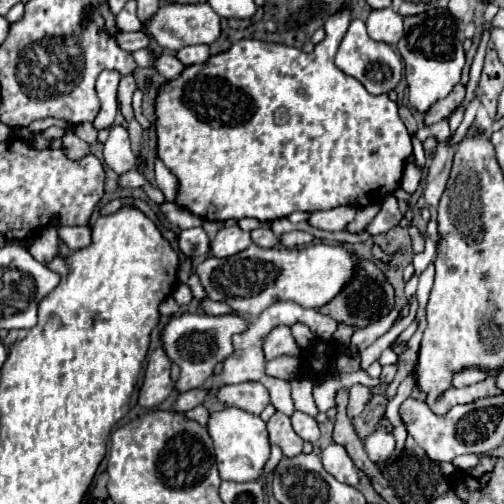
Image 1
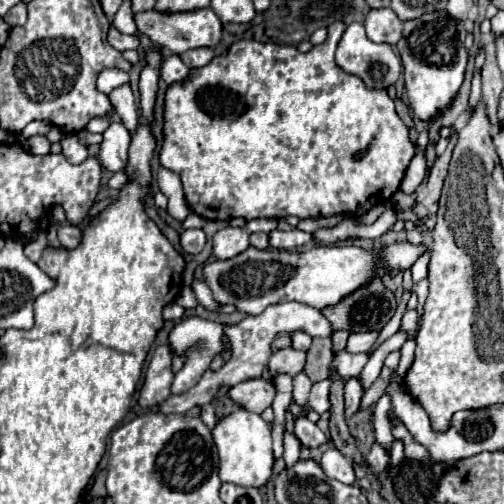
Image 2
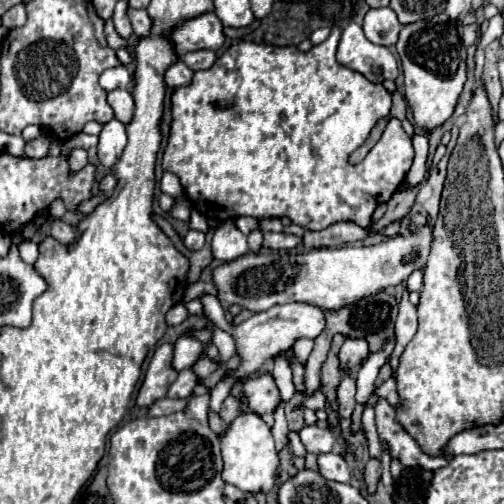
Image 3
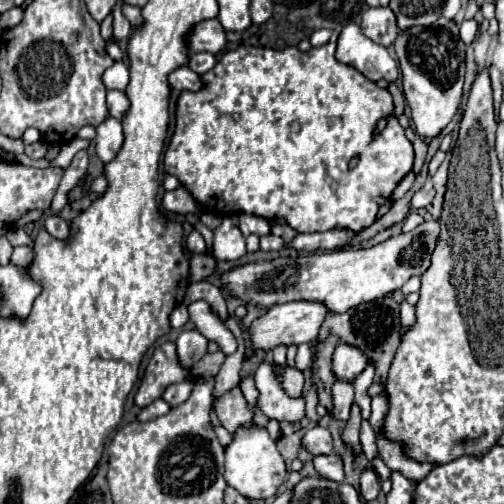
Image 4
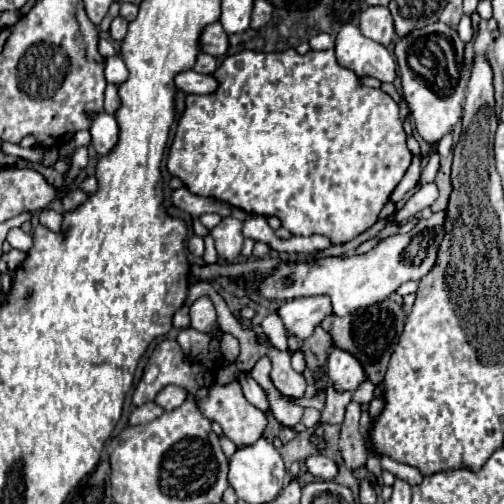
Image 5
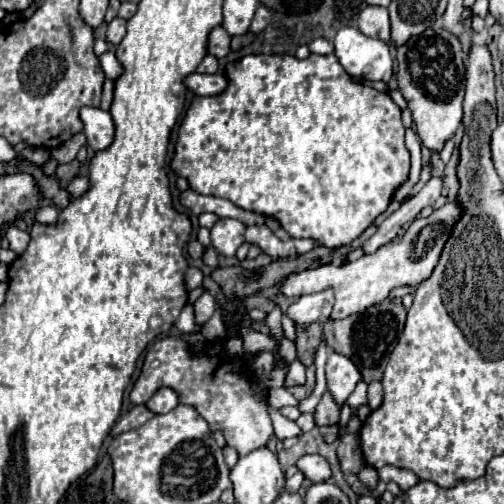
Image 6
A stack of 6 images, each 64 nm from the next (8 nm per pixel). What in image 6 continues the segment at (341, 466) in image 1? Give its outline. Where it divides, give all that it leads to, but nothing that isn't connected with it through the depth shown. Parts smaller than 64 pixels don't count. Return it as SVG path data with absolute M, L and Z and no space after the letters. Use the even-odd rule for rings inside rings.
M312 454L312 456L302 456L296 462L298 470L304 472L306 478L310 478L312 482L326 482L332 476L332 468L328 464L328 460L320 454Z

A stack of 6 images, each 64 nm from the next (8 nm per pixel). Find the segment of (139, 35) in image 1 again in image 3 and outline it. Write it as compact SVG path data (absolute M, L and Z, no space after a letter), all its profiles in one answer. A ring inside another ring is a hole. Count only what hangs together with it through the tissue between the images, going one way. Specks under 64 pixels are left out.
M108 20L108 22L106 22L106 30L104 30L104 34L106 34L106 40L108 40L108 46L110 46L110 48L118 50L118 48L128 46L128 40L124 40L124 38L116 32L116 28L114 28L112 20Z

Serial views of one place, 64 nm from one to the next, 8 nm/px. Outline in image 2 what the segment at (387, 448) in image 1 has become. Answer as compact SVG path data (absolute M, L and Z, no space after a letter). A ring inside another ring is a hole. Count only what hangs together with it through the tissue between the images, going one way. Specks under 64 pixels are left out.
M374 442L374 444L370 446L370 452L368 452L368 456L366 456L366 462L368 462L368 466L370 466L370 470L372 470L374 474L380 474L380 472L388 466L390 454L388 454L388 450L386 450L380 442Z

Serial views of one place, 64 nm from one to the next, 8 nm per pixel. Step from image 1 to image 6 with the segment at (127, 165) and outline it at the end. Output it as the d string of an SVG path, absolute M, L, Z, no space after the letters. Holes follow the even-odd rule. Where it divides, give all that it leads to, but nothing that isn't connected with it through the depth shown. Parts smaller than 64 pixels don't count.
M82 108L80 118L84 122L84 134L88 138L88 146L92 146L96 152L108 148L114 140L114 120L110 112L104 112L100 108Z

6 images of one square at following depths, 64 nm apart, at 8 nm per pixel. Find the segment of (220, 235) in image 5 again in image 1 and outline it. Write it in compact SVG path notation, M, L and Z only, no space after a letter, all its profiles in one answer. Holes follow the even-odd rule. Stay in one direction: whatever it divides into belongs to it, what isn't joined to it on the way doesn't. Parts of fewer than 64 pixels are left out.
M228 226L216 234L216 238L210 244L210 252L218 258L228 258L232 254L246 250L250 244L250 232L244 232L240 226Z

